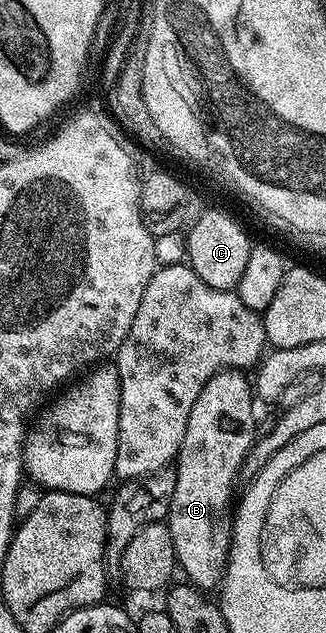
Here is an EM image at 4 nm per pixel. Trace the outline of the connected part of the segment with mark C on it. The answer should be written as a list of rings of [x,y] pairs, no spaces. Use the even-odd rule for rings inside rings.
[[[203,210],[195,218],[191,227],[186,227],[185,262],[191,267],[209,288],[218,290],[235,290],[241,280],[241,272],[245,272],[245,264],[249,264],[249,252],[252,239],[247,239],[243,226],[231,214],[223,210]]]

